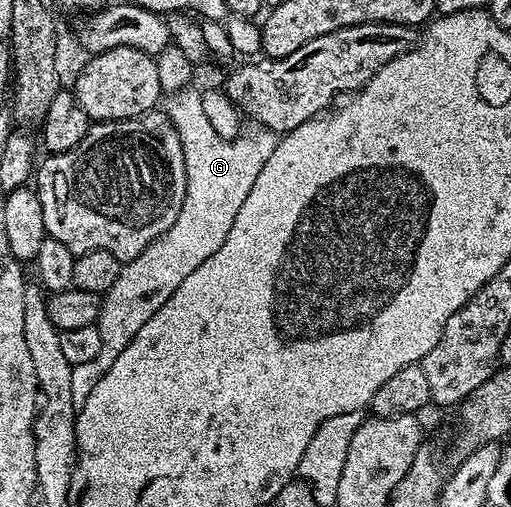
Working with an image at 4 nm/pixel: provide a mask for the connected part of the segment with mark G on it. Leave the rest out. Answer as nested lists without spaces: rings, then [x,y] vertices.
[[[196,87],[179,89],[167,98],[166,112],[178,131],[178,139],[182,143],[182,159],[186,167],[186,195],[182,199],[182,211],[178,211],[178,219],[142,255],[123,262],[118,279],[114,279],[114,287],[103,294],[100,303],[100,317],[96,321],[96,330],[102,335],[102,351],[90,359],[90,363],[78,363],[72,366],[70,375],[70,395],[74,395],[74,403],[80,406],[86,403],[86,395],[110,371],[114,359],[126,351],[126,347],[142,331],[146,319],[178,291],[182,279],[190,275],[190,271],[202,267],[222,243],[226,243],[226,235],[230,235],[230,227],[234,227],[234,219],[250,189],[254,187],[254,179],[258,179],[258,171],[266,167],[266,159],[274,155],[278,137],[271,129],[252,127],[234,139],[226,139],[210,127],[210,119],[206,119],[206,111],[202,111],[201,90]]]

